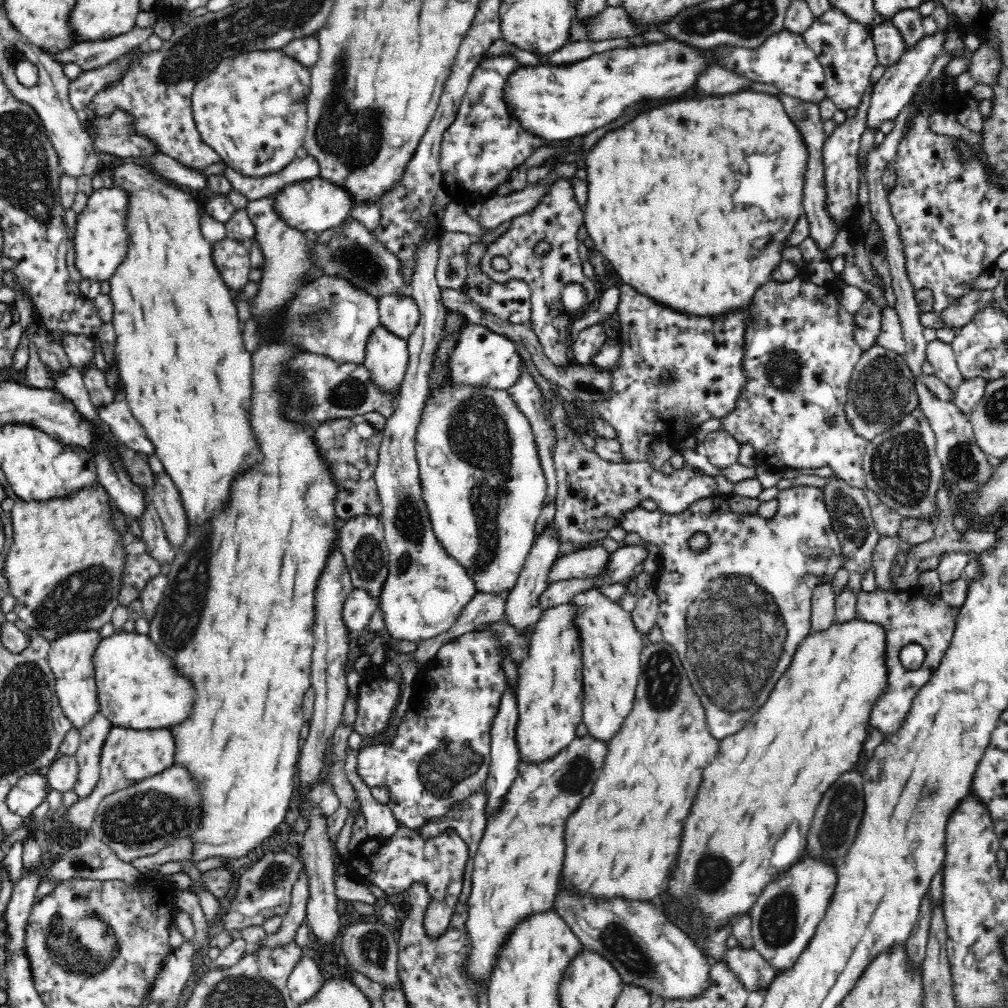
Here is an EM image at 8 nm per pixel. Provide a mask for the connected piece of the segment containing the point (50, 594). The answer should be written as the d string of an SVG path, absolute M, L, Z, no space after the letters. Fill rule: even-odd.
M98 480L97 483L90 485L82 485L76 489L76 492L70 493L65 497L53 497L52 500L22 500L19 499L13 510L9 513L13 526L13 542L4 562L6 569L6 579L10 585L10 593L14 596L15 608L14 612L17 617L24 621L28 628L34 628L40 636L50 641L54 640L60 633L69 629L100 629L110 618L112 612L119 605L120 588L122 588L124 566L129 563L127 558L127 548L124 547L124 534L120 531L120 527L116 525L117 508L111 500L110 494L104 488L104 485Z

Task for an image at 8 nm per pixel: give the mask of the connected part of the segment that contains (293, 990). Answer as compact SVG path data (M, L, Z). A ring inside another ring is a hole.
M302 955L293 966L292 973L287 980L287 990L292 1000L300 1004L316 994L322 984L324 984L324 974L318 962L310 956Z

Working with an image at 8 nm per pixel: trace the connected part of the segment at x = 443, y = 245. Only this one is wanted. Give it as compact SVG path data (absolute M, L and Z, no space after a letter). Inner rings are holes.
M445 231L438 241L435 277L442 290L459 290L468 277L467 256L474 242L468 233Z

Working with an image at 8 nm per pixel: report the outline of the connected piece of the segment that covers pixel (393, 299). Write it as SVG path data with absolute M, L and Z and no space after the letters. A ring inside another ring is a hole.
M409 293L379 298L379 322L392 333L407 339L418 326L420 309Z

